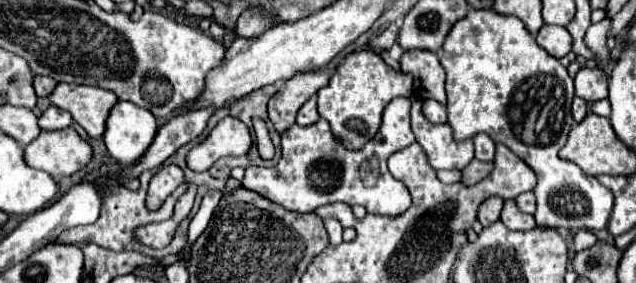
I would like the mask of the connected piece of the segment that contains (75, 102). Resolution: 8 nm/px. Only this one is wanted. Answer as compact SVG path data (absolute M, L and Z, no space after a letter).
M58 84L48 100L54 106L70 112L74 122L78 122L90 138L100 138L104 134L106 116L118 102L112 90L80 84Z

